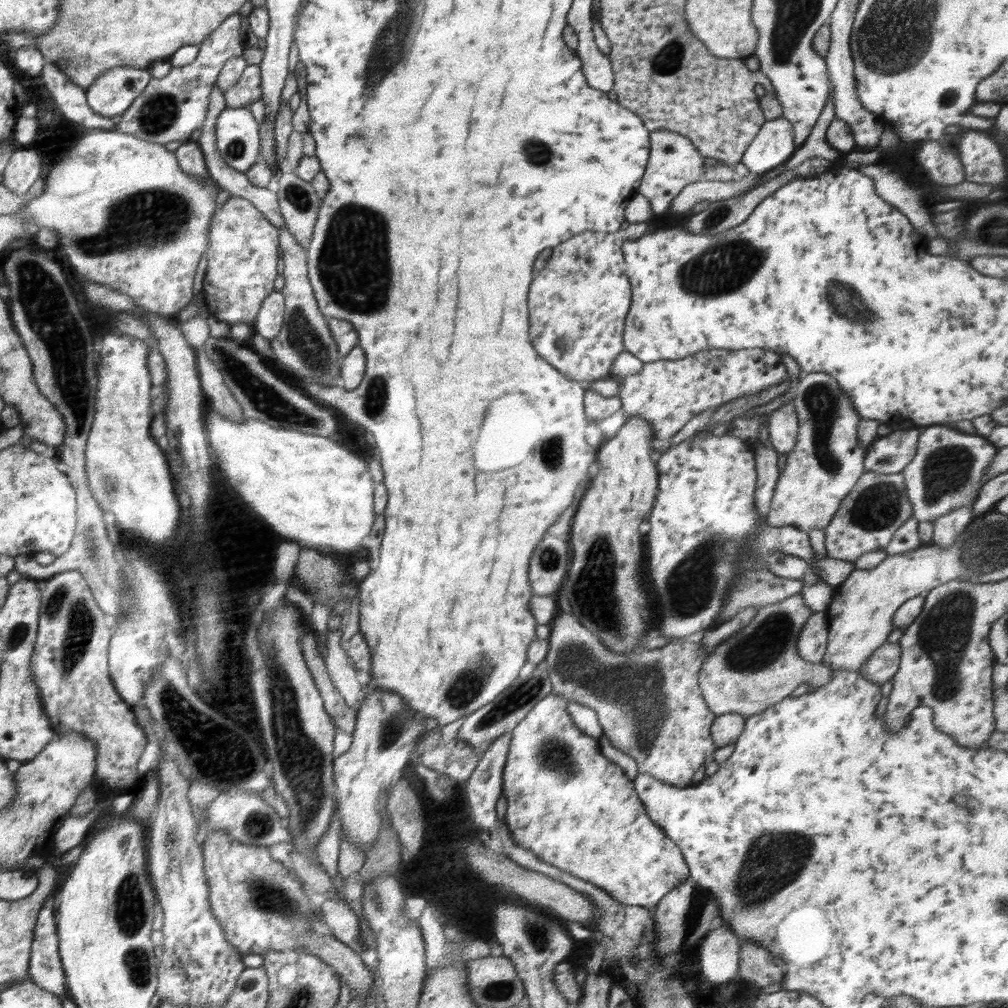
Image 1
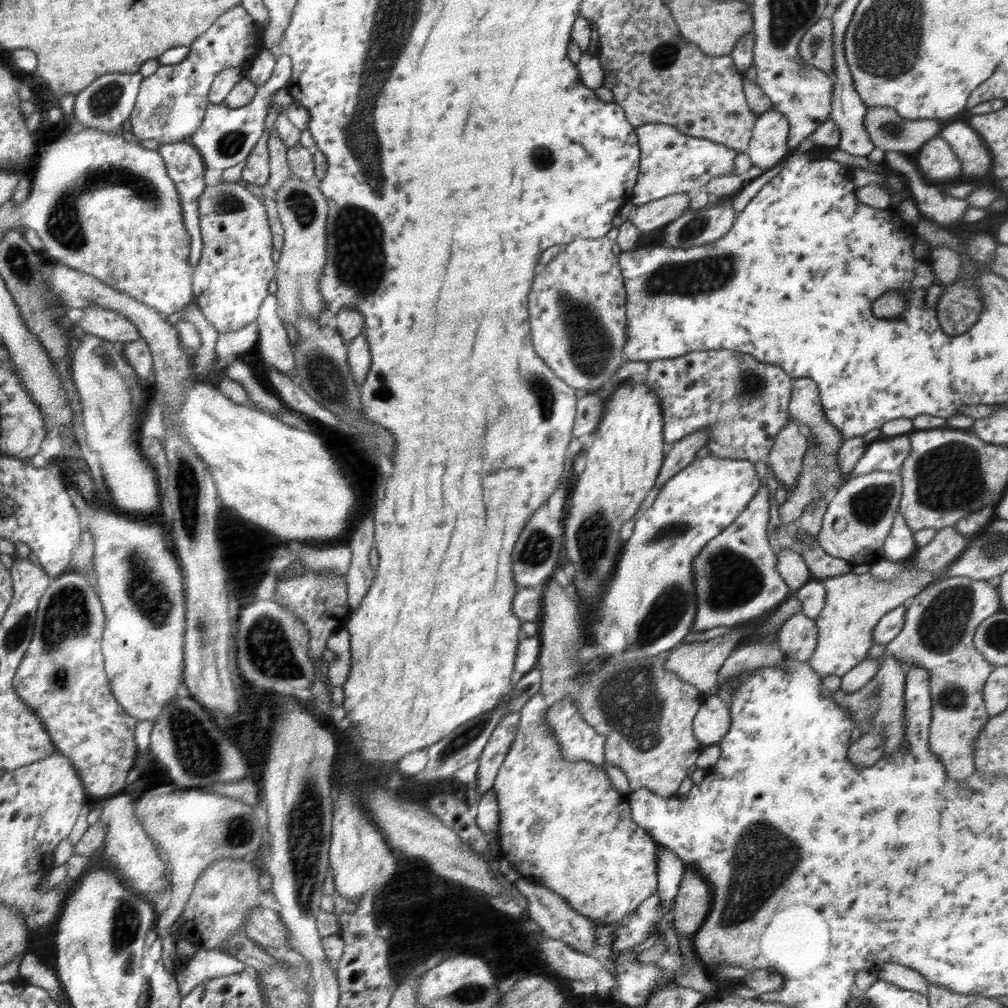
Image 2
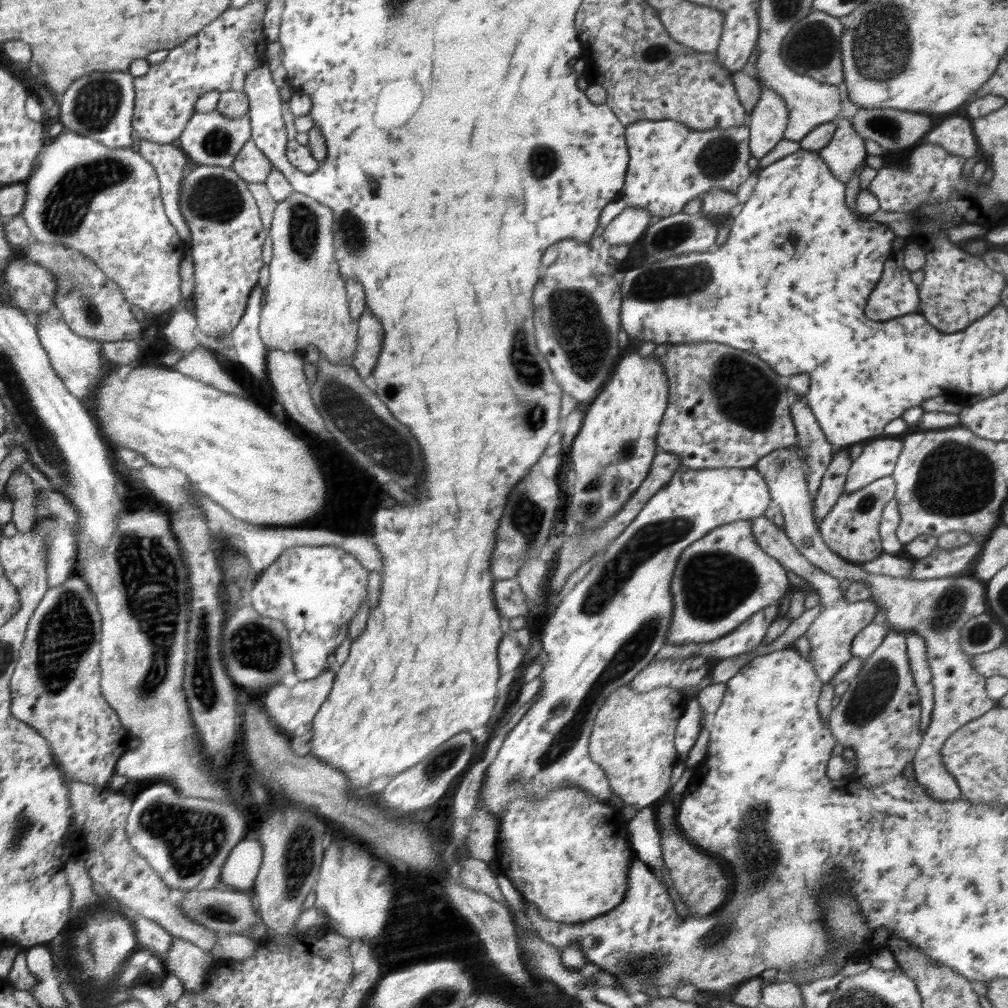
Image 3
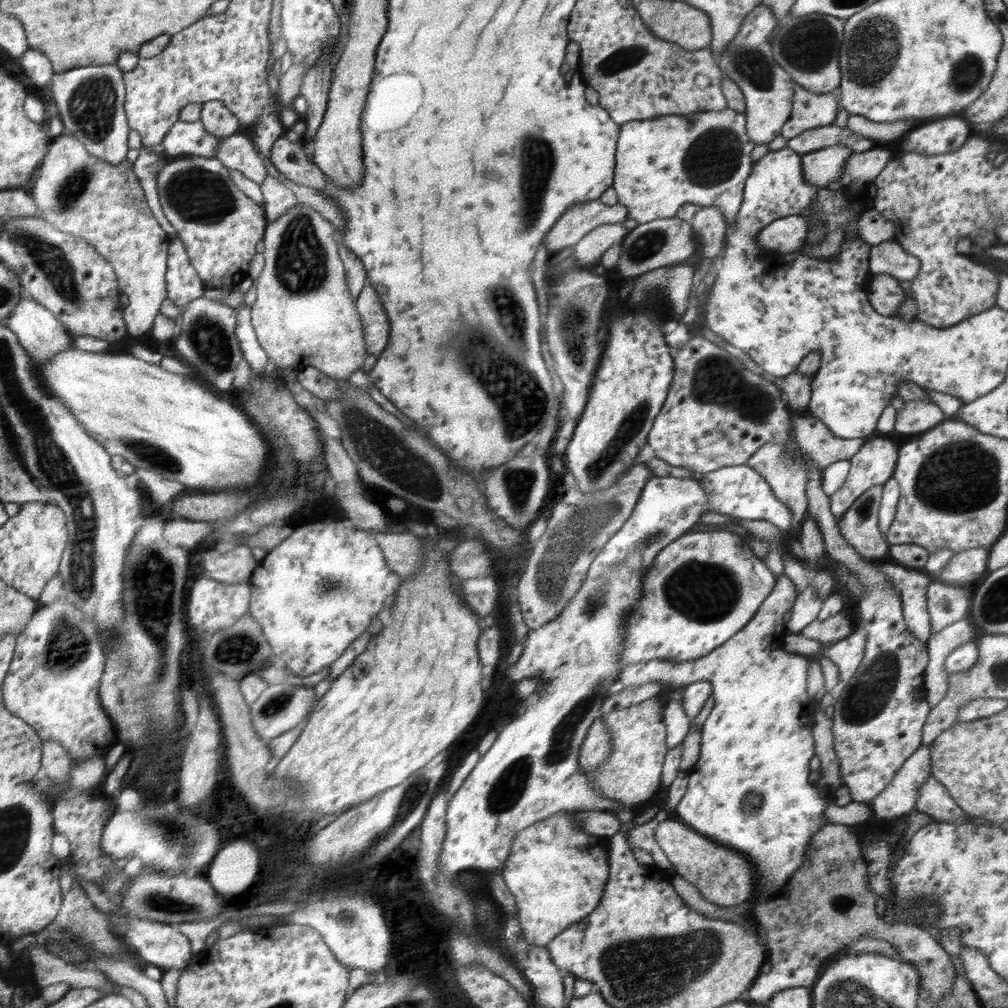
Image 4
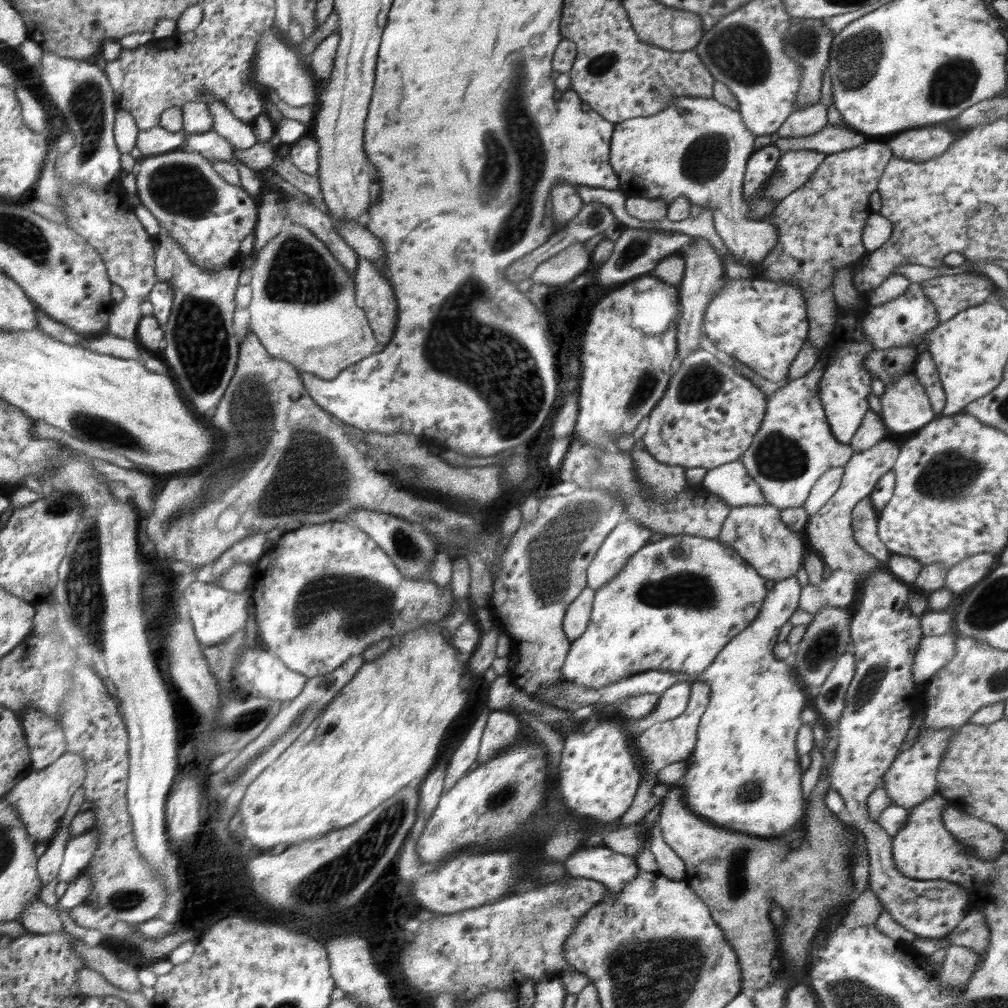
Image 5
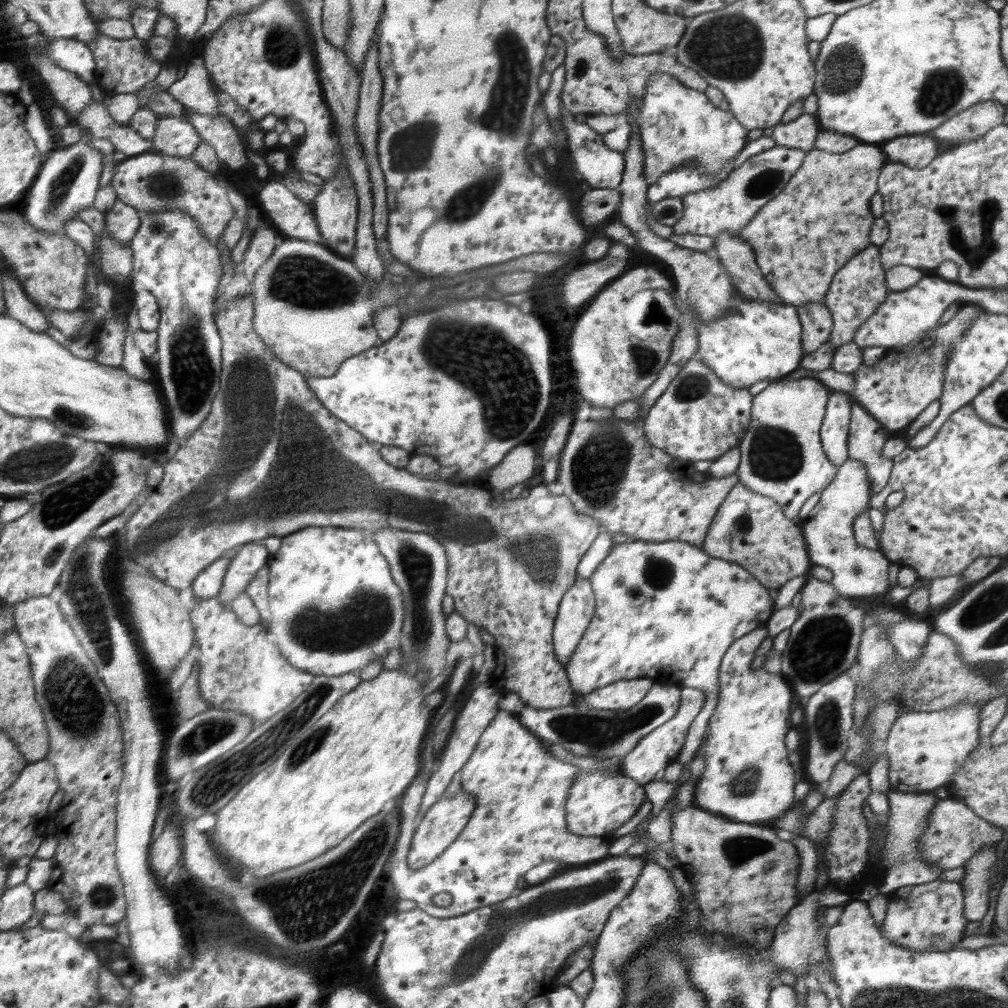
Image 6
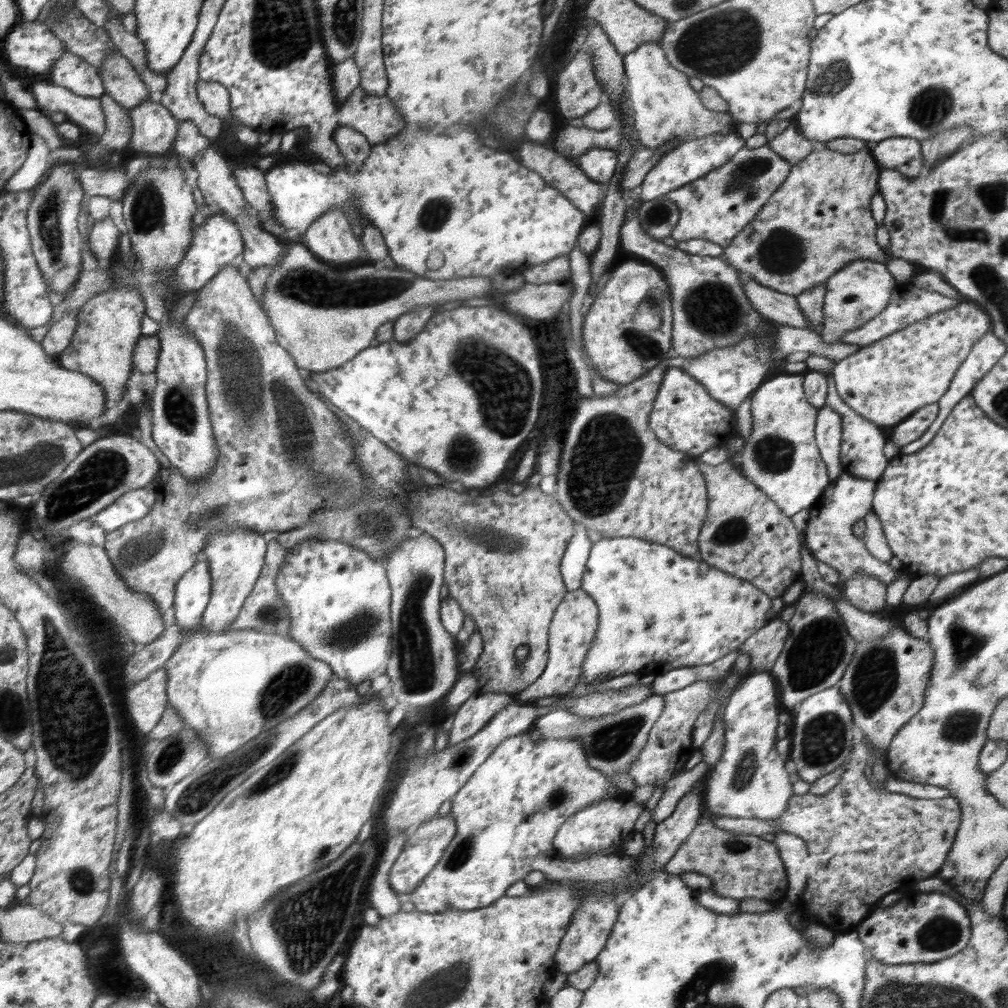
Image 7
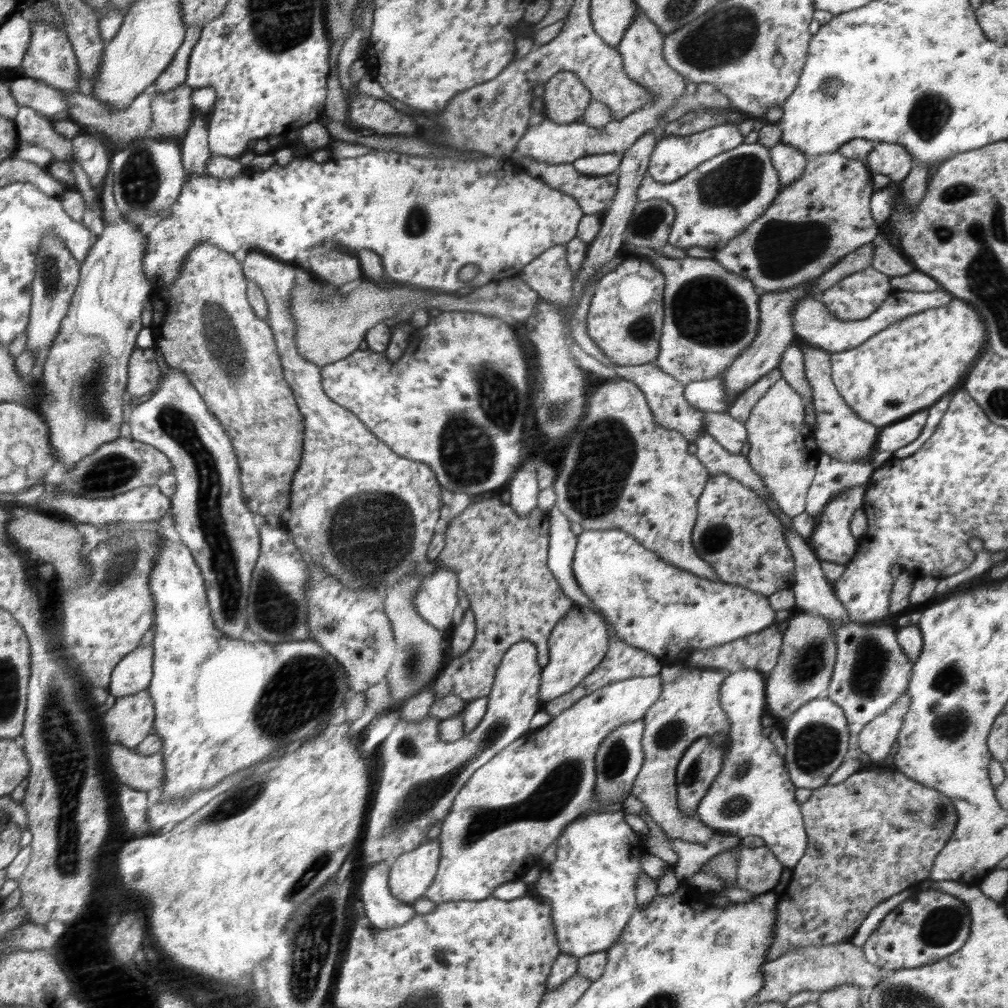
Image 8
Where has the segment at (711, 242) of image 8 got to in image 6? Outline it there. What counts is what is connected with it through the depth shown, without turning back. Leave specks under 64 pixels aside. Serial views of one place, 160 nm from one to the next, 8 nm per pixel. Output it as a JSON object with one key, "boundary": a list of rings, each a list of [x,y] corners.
{"boundary":[[[776,145],[746,159],[714,188],[684,195],[683,215],[673,224],[673,234],[704,234],[715,238],[723,232],[739,234],[760,208],[782,192],[792,175],[800,168],[805,156],[806,150]]]}

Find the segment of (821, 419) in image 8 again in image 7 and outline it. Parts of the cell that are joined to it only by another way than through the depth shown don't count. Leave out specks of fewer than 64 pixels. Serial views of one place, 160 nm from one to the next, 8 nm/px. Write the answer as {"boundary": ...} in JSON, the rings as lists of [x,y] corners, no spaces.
{"boundary":[[[826,374],[828,379],[828,394],[826,395],[825,405],[834,409],[840,415],[842,421],[842,444],[840,444],[840,466],[844,473],[851,473],[861,479],[868,479],[877,481],[884,472],[888,460],[884,456],[884,443],[887,442],[883,437],[880,427],[869,420],[866,420],[861,414],[852,410],[846,404],[836,391],[834,387],[834,380],[832,374]]]}

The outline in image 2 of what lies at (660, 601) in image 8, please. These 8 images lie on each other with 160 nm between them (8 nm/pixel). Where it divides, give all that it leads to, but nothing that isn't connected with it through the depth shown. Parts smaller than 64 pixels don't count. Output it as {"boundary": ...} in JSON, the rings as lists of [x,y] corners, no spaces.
{"boundary":[[[761,485],[738,518],[709,540],[695,556],[691,576],[697,605],[692,631],[740,626],[742,622],[780,605],[790,596],[788,585],[776,570],[777,556],[768,542],[770,507],[774,503],[768,496],[768,487]]]}

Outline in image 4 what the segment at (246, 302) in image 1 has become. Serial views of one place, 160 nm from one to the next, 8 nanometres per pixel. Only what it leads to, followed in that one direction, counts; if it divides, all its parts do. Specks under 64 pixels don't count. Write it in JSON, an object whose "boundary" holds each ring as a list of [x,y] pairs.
{"boundary":[[[180,156],[166,161],[155,179],[160,208],[175,228],[176,238],[182,241],[190,264],[203,280],[205,288],[230,290],[238,287],[244,278],[248,279],[248,268],[256,254],[256,244],[267,230],[266,220],[263,208],[234,183],[227,165],[216,157]]]}

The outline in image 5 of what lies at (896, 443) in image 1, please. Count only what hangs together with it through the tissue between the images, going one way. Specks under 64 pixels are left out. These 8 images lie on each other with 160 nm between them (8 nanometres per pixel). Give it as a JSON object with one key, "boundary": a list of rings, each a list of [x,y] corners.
{"boundary":[[[885,439],[878,442],[873,448],[855,453],[844,464],[844,476],[832,498],[818,512],[807,517],[807,525],[804,530],[805,539],[809,543],[809,547],[815,550],[825,565],[831,569],[831,573],[821,584],[809,584],[805,588],[801,588],[801,598],[798,603],[798,609],[801,611],[814,614],[824,607],[849,606],[856,589],[862,586],[862,582],[873,572],[880,570],[880,561],[860,548],[855,541],[851,512],[860,500],[869,496],[883,474],[891,470],[899,453],[900,446]]]}

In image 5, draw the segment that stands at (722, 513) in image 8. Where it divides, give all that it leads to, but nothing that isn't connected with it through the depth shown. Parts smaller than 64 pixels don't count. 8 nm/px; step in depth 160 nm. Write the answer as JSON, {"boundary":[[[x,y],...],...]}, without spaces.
{"boundary":[[[766,503],[730,507],[729,515],[716,538],[733,548],[760,576],[775,583],[795,577],[803,567],[806,545],[806,539],[801,533],[794,532],[782,522],[780,511],[778,507]]]}

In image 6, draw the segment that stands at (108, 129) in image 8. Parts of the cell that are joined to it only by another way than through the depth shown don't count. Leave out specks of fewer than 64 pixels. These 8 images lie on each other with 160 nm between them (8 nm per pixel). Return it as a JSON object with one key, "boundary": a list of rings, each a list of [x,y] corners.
{"boundary":[[[160,115],[151,138],[151,152],[184,157],[192,154],[200,141],[201,138],[188,121]]]}

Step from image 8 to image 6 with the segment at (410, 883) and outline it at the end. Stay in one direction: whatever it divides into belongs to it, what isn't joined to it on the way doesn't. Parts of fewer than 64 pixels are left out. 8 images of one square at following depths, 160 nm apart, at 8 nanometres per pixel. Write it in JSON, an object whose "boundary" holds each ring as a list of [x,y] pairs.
{"boundary":[[[462,789],[455,794],[446,794],[441,797],[423,816],[422,821],[413,829],[411,834],[409,853],[407,854],[408,867],[410,869],[420,869],[430,864],[441,852],[450,846],[470,820],[470,815],[476,810],[476,795],[466,793]]]}

